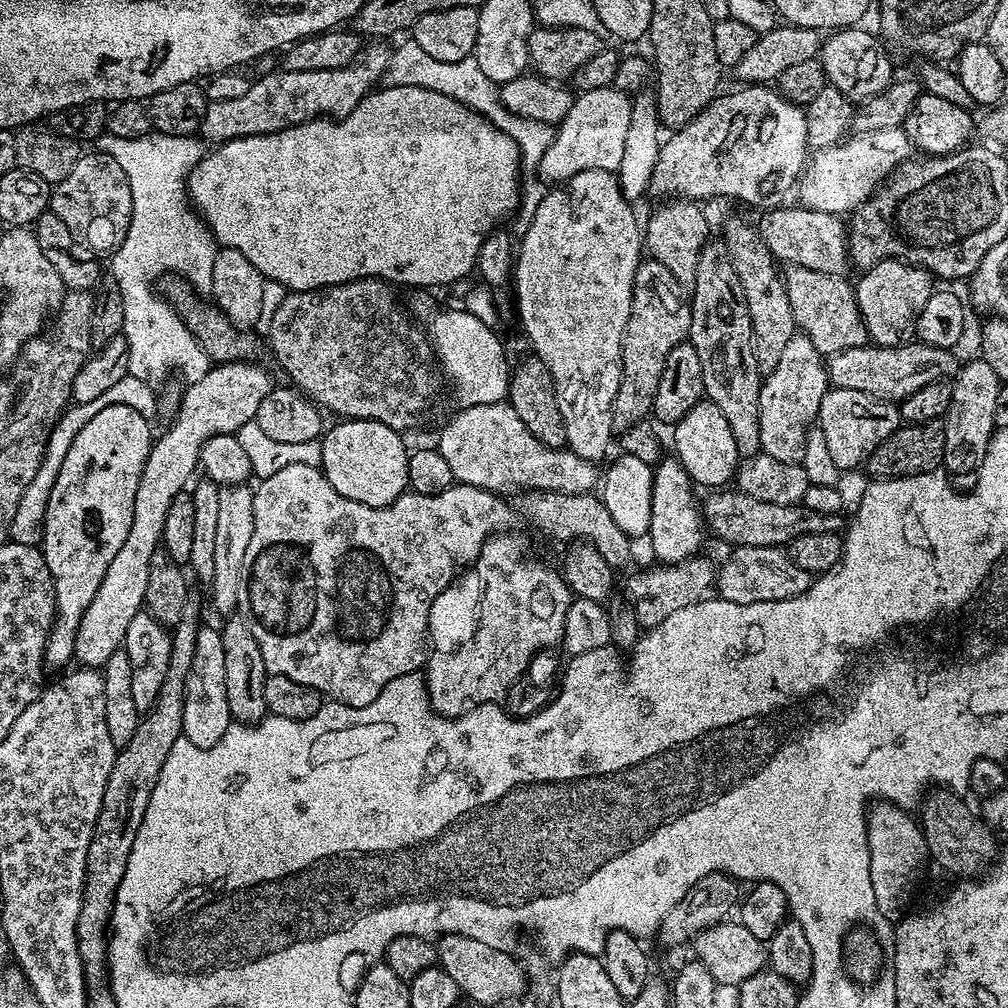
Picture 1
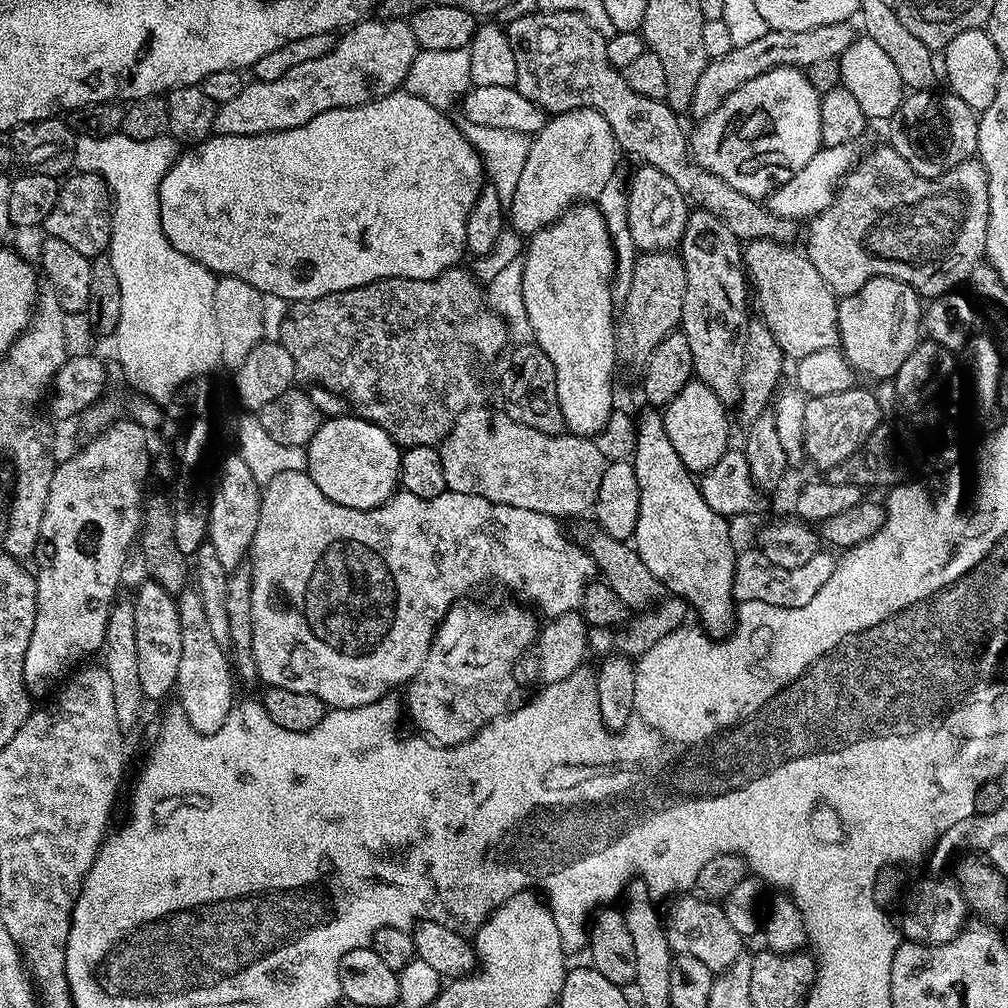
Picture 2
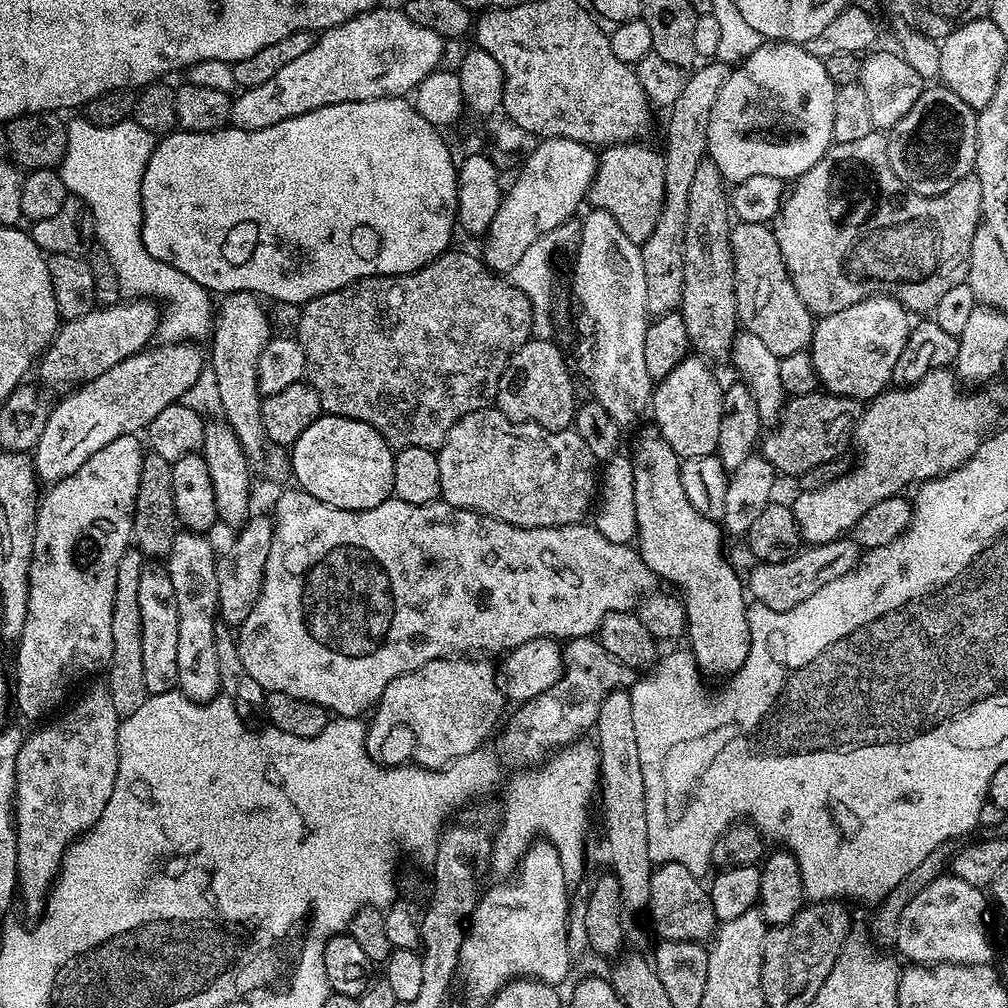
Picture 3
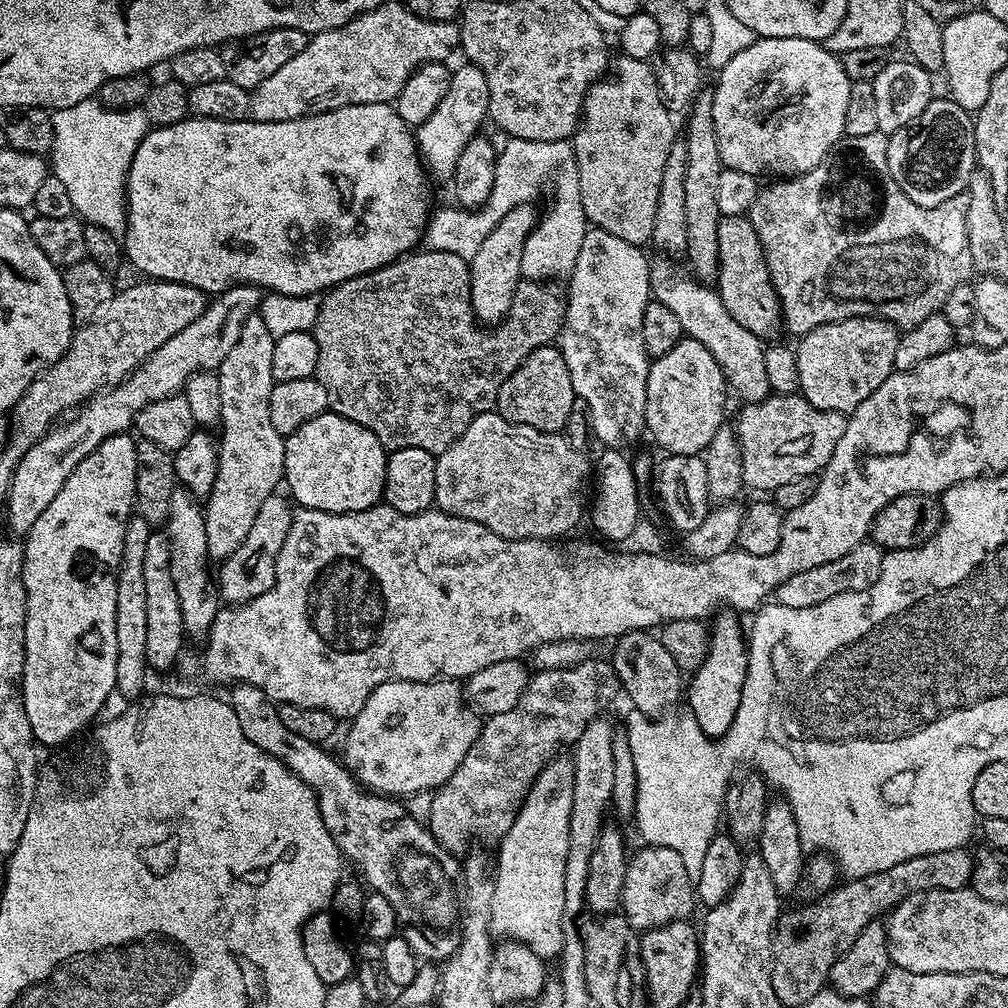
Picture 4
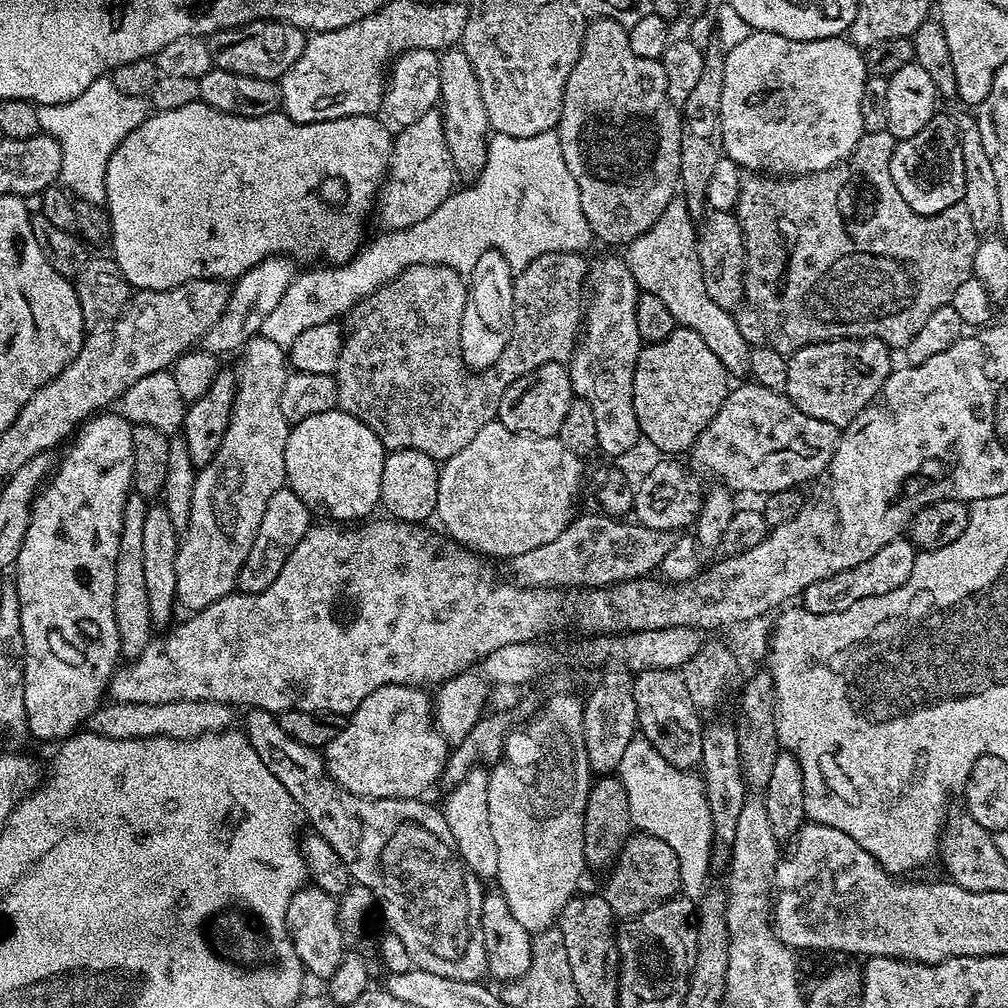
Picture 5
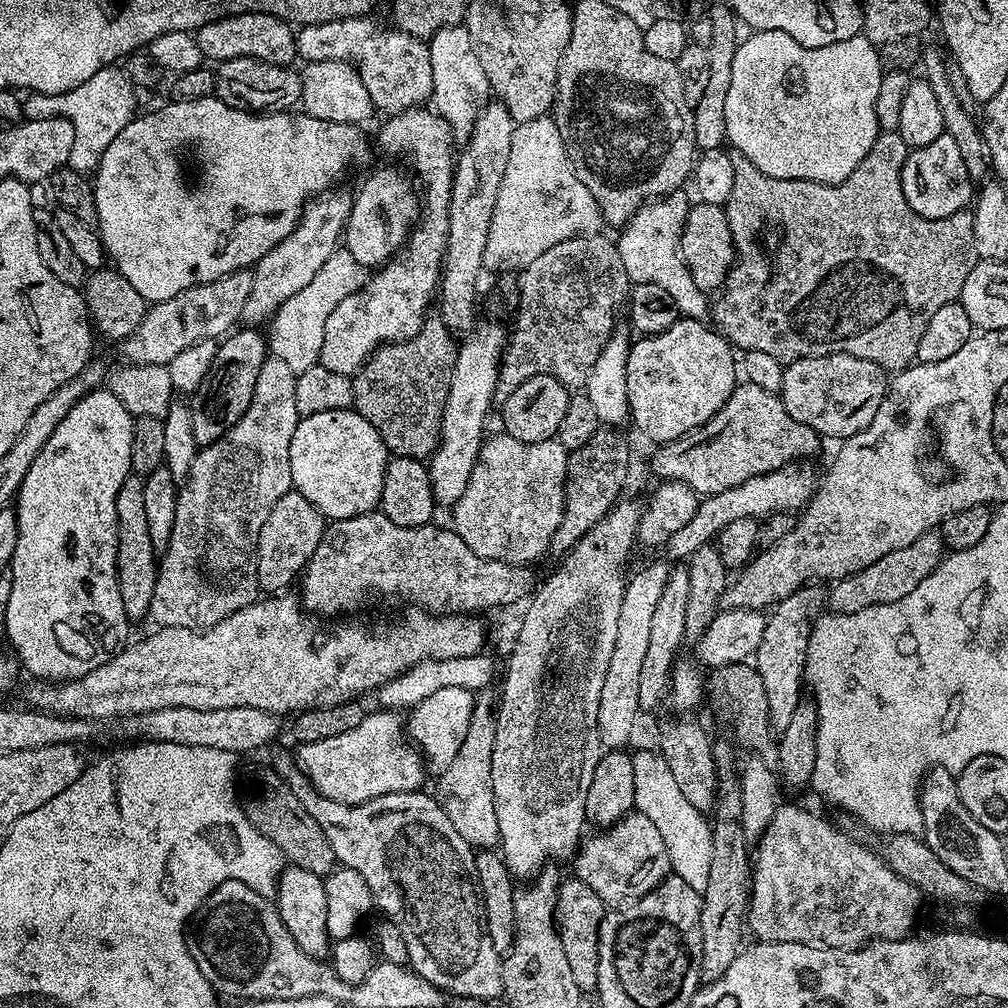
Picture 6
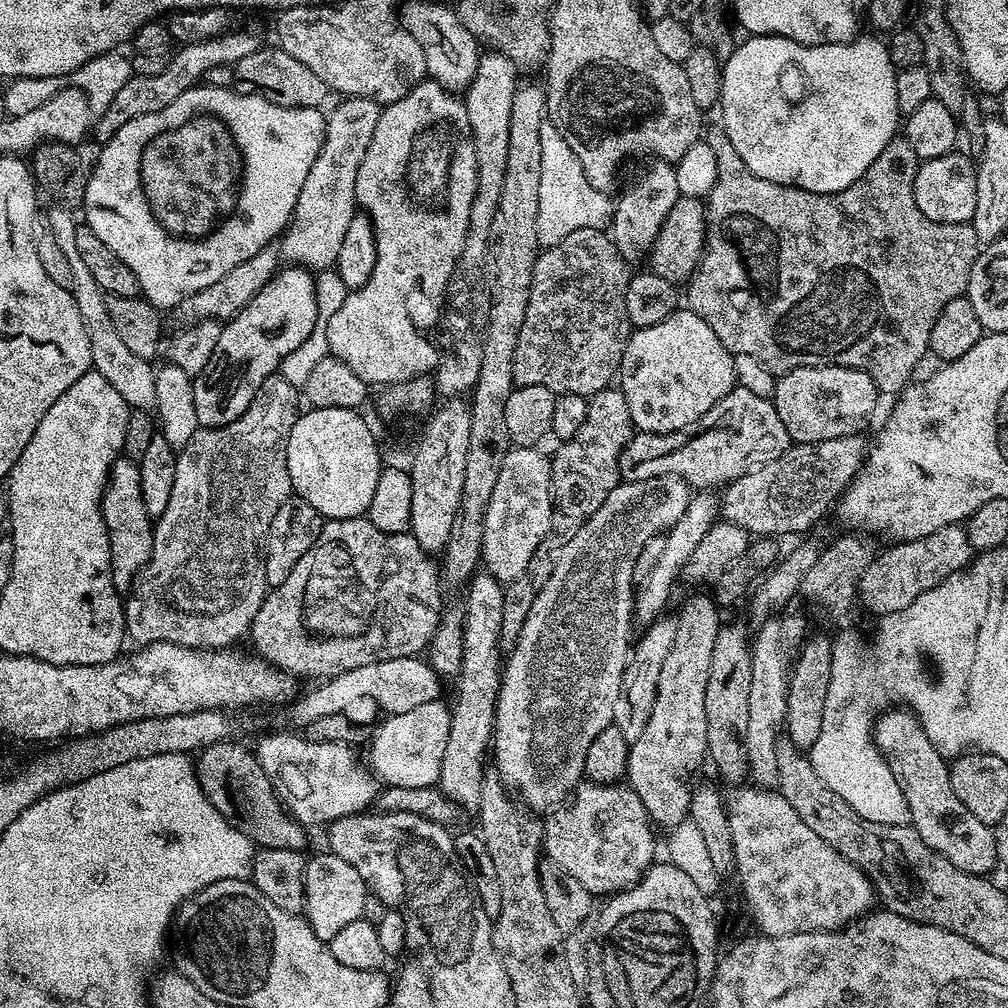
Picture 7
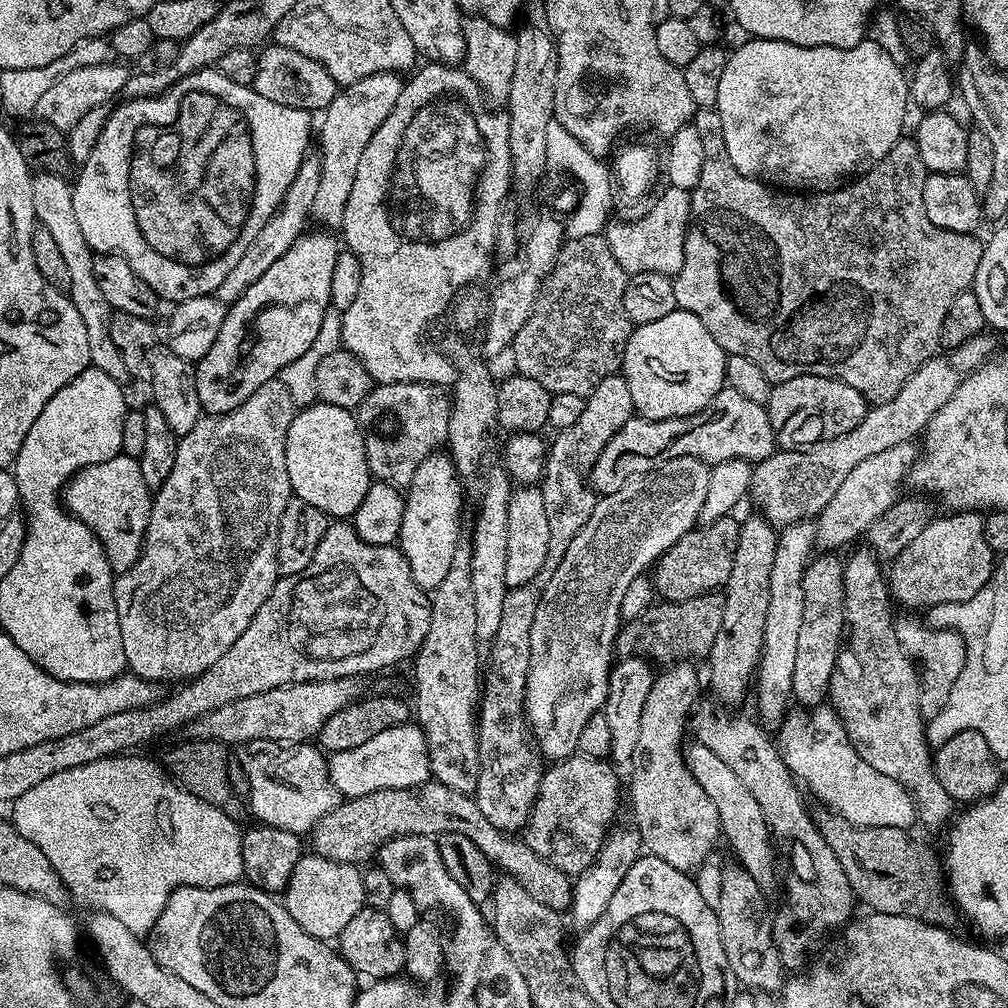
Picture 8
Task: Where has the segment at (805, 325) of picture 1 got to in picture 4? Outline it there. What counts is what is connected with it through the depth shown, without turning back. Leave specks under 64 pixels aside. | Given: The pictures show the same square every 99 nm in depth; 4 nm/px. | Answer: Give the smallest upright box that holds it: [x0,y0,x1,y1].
[714,215,782,342]

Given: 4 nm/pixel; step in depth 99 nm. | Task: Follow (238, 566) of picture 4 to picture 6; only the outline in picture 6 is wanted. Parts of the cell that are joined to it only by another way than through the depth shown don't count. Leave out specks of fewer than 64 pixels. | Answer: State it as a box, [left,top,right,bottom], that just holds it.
[256,491,326,594]

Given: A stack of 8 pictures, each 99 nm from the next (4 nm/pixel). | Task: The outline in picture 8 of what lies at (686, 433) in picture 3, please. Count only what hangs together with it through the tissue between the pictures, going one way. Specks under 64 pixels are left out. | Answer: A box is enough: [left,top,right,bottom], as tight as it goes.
[622,310,726,420]

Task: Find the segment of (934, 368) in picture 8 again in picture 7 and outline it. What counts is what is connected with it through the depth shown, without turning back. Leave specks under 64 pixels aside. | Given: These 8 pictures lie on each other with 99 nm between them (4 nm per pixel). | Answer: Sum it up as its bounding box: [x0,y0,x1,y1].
[720,434,866,538]

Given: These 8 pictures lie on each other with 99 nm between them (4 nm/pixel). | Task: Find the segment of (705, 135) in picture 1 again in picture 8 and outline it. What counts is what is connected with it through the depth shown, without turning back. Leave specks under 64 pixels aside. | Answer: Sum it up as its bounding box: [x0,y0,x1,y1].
[716,38,910,194]

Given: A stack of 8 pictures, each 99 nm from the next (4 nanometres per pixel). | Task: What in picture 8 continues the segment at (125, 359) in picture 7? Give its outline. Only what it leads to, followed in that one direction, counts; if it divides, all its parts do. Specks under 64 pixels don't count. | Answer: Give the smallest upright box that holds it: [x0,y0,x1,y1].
[32,171,129,382]

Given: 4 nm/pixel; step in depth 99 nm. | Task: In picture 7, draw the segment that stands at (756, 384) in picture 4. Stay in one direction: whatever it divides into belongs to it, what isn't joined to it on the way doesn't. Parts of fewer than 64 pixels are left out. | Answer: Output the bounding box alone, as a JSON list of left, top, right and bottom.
[610,159,681,262]

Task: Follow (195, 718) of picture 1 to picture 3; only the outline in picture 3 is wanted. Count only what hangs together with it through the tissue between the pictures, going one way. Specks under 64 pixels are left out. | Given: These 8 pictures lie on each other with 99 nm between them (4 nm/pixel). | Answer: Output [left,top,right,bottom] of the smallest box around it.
[166,530,221,700]

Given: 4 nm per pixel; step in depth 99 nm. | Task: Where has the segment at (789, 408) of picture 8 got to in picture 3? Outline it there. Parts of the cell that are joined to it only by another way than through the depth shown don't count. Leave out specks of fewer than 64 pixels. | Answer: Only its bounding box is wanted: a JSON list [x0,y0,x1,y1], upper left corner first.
[810,294,913,402]

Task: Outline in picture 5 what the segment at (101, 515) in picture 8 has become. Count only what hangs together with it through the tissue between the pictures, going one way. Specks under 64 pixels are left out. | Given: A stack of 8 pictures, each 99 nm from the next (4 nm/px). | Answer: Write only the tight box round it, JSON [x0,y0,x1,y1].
[114,494,154,662]

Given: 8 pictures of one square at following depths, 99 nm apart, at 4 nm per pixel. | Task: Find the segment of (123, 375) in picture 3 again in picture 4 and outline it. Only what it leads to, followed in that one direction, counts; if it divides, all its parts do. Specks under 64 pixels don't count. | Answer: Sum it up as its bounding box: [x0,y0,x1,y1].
[6,284,261,536]

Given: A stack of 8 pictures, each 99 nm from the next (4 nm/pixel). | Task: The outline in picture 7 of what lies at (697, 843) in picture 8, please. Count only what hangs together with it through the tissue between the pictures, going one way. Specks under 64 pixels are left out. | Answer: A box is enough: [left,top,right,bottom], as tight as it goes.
[626,596,722,830]

